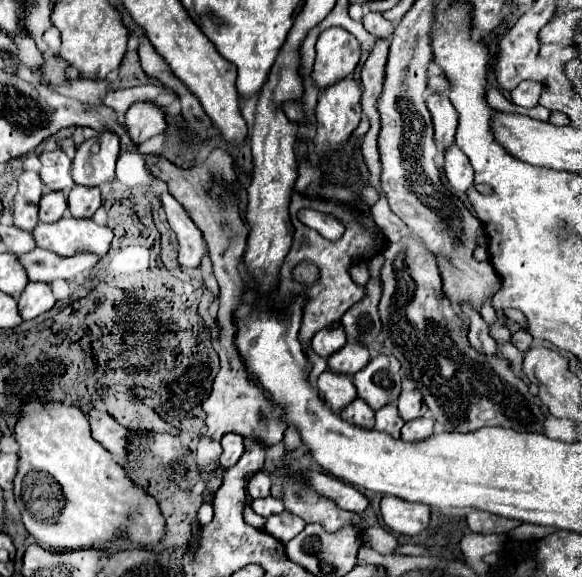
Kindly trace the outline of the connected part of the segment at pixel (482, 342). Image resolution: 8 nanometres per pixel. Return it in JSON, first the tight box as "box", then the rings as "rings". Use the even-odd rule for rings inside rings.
{"box":[460,304,496,354],"rings":[[[462,304],[460,310],[470,318],[468,340],[474,344],[474,348],[482,354],[494,354],[496,352],[496,340],[490,336],[488,324],[484,322],[484,318],[474,308],[470,308],[468,304]]]}

